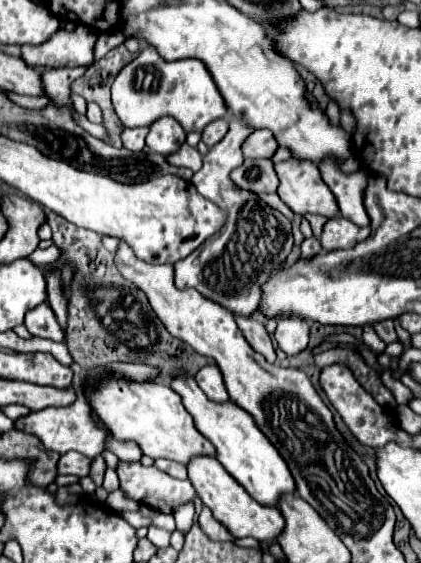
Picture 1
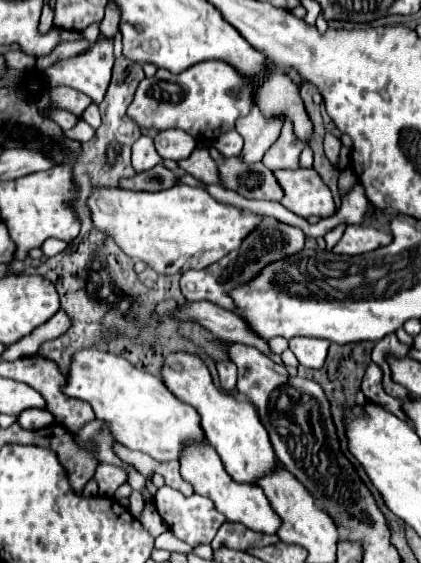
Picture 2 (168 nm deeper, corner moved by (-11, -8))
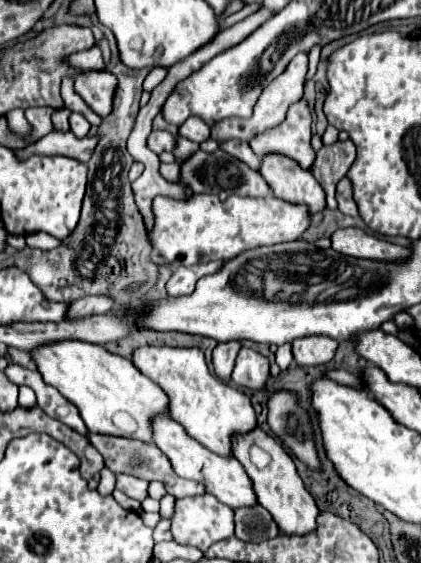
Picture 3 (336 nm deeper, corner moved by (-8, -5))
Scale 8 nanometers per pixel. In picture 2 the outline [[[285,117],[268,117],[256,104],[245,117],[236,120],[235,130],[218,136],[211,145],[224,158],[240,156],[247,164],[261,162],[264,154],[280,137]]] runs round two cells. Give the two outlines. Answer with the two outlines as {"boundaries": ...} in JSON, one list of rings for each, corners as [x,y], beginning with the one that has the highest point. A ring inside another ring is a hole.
{"boundaries":[[[[256,104],[245,117],[236,120],[235,130],[243,138],[240,159],[247,164],[261,162],[264,154],[280,137],[285,117],[268,117]]],[[[236,130],[227,131],[211,144],[224,158],[239,156],[243,149],[243,138]]]]}

